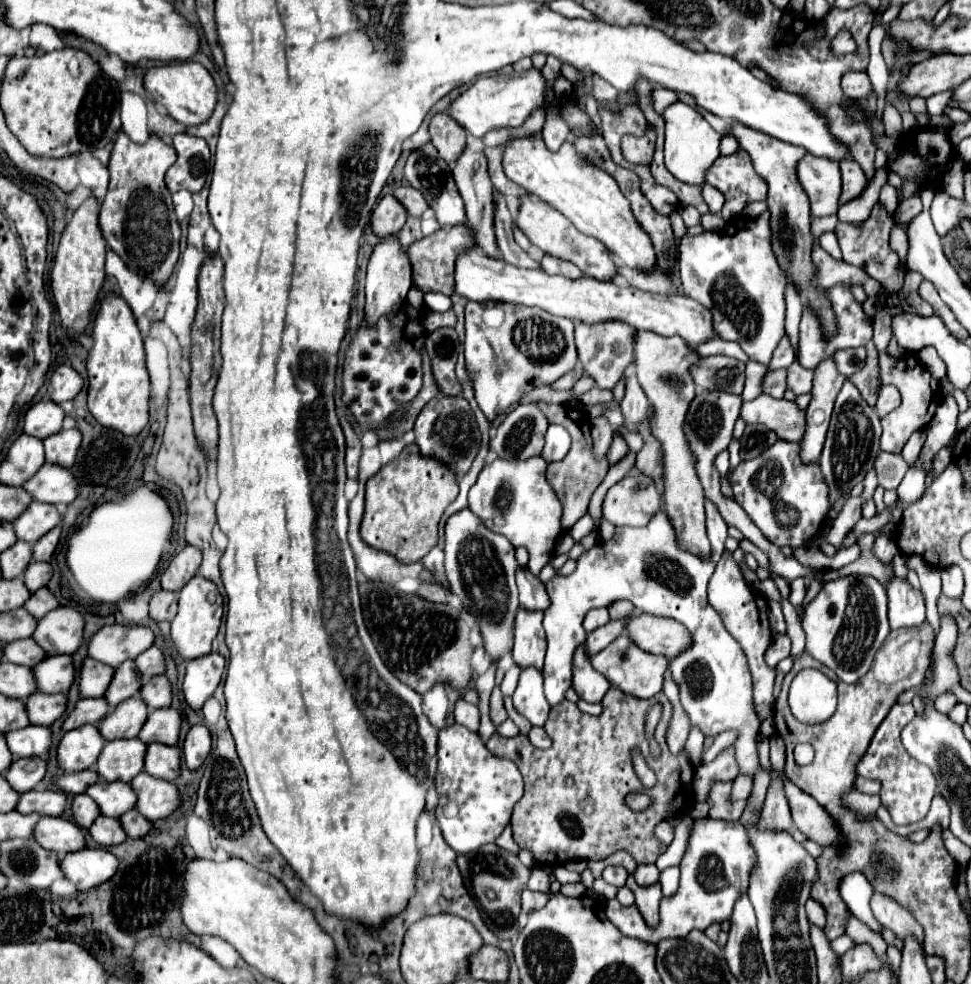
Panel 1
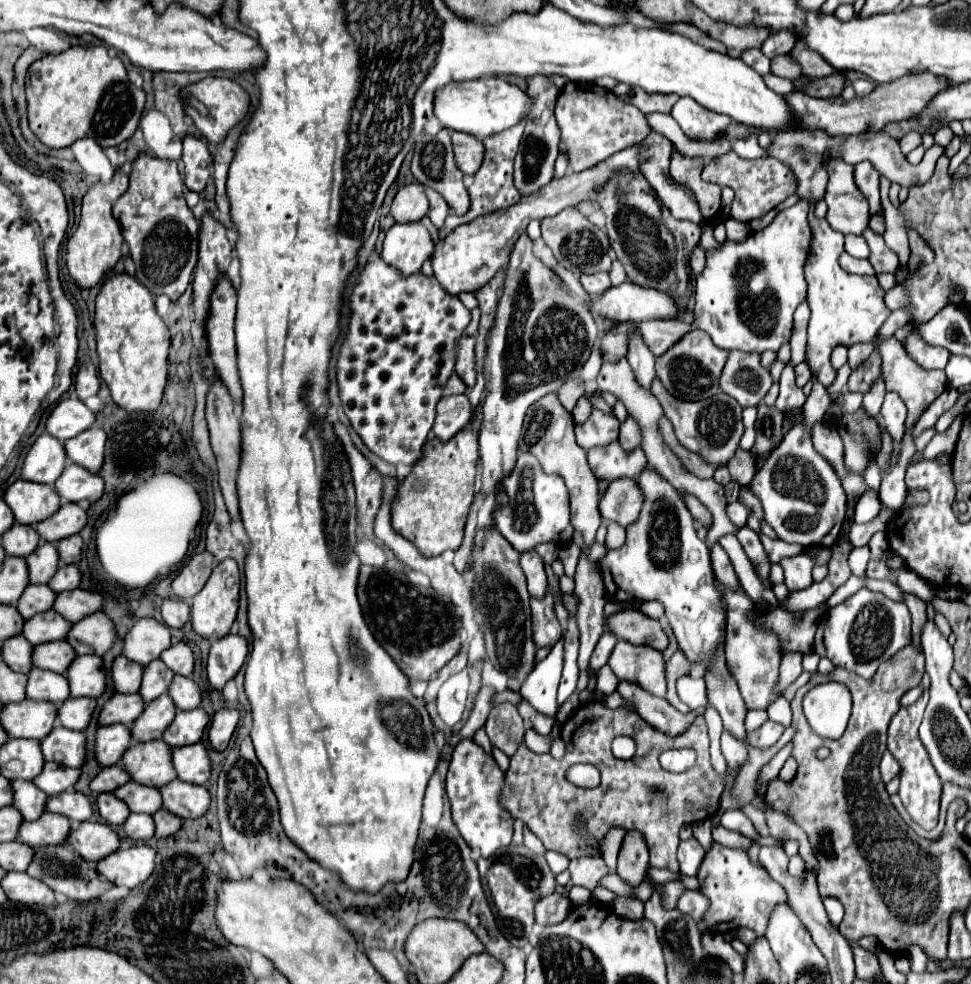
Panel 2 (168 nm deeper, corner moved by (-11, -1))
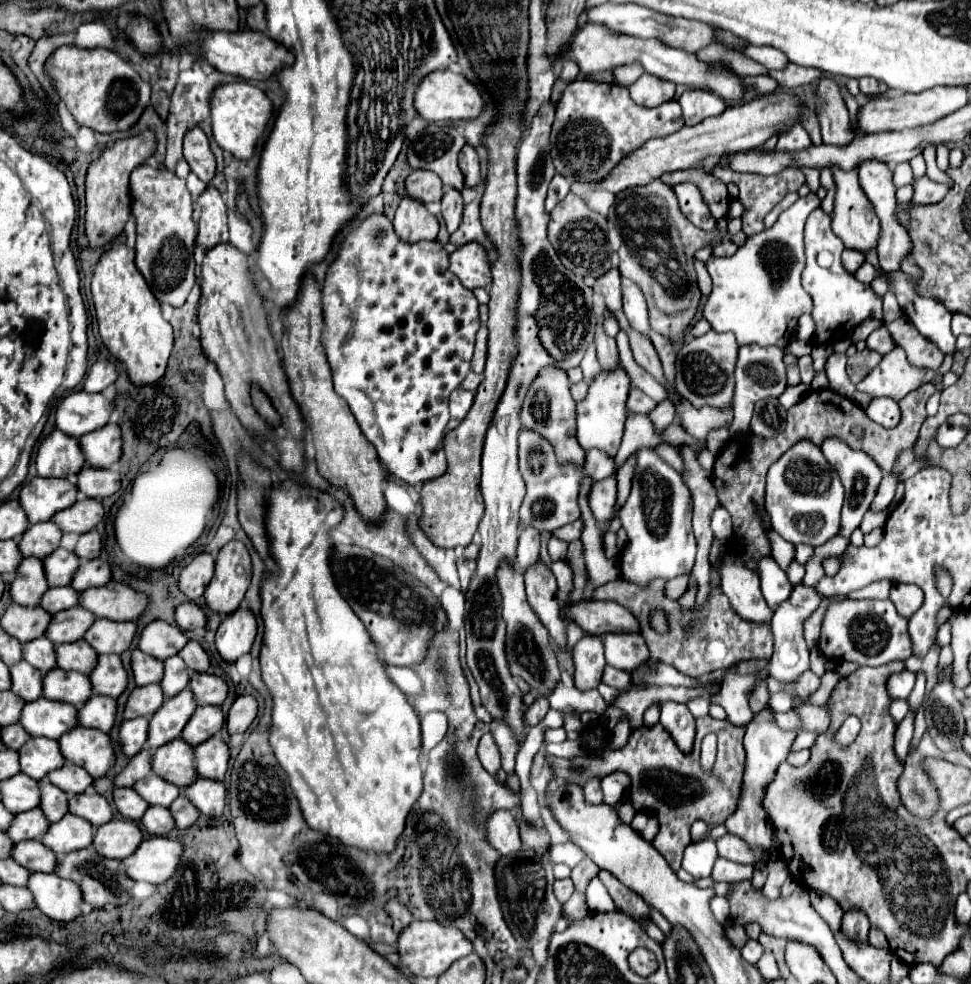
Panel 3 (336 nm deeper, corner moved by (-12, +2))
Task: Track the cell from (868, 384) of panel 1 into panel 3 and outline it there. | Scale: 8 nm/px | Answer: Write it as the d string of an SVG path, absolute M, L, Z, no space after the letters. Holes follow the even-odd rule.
M868 347L864 351L858 351L854 357L848 359L848 365L846 365L846 373L848 373L850 381L854 385L860 383L870 373L870 369L874 369L880 363L880 359L882 359L882 355Z

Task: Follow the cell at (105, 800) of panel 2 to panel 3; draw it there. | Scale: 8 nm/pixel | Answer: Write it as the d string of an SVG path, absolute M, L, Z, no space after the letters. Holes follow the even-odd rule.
M114 789L114 803L116 809L132 821L140 821L146 809L150 807L134 789Z

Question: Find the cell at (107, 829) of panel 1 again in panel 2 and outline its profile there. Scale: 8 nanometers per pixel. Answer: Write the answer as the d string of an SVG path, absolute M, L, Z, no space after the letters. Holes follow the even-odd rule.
M131 814L123 824L123 832L131 840L149 840L153 838L153 818L149 814Z

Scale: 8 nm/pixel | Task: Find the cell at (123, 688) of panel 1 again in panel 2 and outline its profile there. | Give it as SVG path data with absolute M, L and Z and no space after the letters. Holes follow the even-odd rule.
M153 660L151 664L147 664L143 668L143 680L139 688L139 696L143 698L143 702L151 702L157 696L165 694L171 678L173 678L173 672L169 672L169 668L161 664L161 660Z

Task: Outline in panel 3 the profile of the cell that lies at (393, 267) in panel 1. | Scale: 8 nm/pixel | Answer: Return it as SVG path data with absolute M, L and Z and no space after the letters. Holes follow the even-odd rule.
M402 197L396 215L394 215L394 229L404 241L422 241L422 239L436 239L440 223L438 219L428 213L426 205L414 197Z

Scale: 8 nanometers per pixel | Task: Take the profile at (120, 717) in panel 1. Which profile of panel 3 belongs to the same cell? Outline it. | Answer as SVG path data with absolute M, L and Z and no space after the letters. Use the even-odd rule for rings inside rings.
M184 689L176 697L166 699L162 709L158 709L158 713L152 715L150 731L148 731L148 747L158 749L174 741L182 733L190 717L194 715L196 707L198 703L190 689Z

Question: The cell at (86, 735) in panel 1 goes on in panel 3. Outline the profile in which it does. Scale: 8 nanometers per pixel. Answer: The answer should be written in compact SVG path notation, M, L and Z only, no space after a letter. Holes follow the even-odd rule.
M136 717L120 725L120 745L124 755L134 757L136 753L140 753L148 739L148 723L150 717Z

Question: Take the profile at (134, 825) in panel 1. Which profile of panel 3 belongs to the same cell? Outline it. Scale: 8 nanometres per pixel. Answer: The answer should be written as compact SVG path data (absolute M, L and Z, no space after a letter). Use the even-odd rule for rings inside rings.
M180 795L170 805L170 811L172 811L172 817L176 821L176 829L188 829L200 817L200 811L184 795Z

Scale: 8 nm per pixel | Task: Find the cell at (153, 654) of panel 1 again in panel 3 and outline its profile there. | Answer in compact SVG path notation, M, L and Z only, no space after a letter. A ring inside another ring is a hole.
M190 641L178 655L186 661L186 665L188 665L192 671L208 671L208 669L210 669L210 657L208 657L208 653L202 649L202 645L196 643L196 641Z

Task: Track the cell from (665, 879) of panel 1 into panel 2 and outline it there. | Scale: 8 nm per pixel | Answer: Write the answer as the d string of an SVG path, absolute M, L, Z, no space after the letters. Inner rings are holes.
M685 890L677 900L677 910L693 916L695 922L703 916L703 912L707 908L709 908L709 900L703 894L699 894L697 890Z

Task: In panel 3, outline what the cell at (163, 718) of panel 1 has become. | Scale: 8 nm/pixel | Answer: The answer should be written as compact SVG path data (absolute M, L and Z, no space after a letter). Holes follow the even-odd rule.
M198 707L194 717L188 721L186 729L182 731L184 741L188 741L190 745L200 745L202 741L210 739L212 735L220 733L220 729L224 727L224 711L220 707Z

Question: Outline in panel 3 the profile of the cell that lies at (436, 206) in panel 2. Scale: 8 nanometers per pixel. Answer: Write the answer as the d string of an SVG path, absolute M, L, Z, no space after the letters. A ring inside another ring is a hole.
M448 187L442 197L442 217L444 217L450 233L454 233L458 229L458 225L462 221L462 209L464 209L462 193L458 189Z

